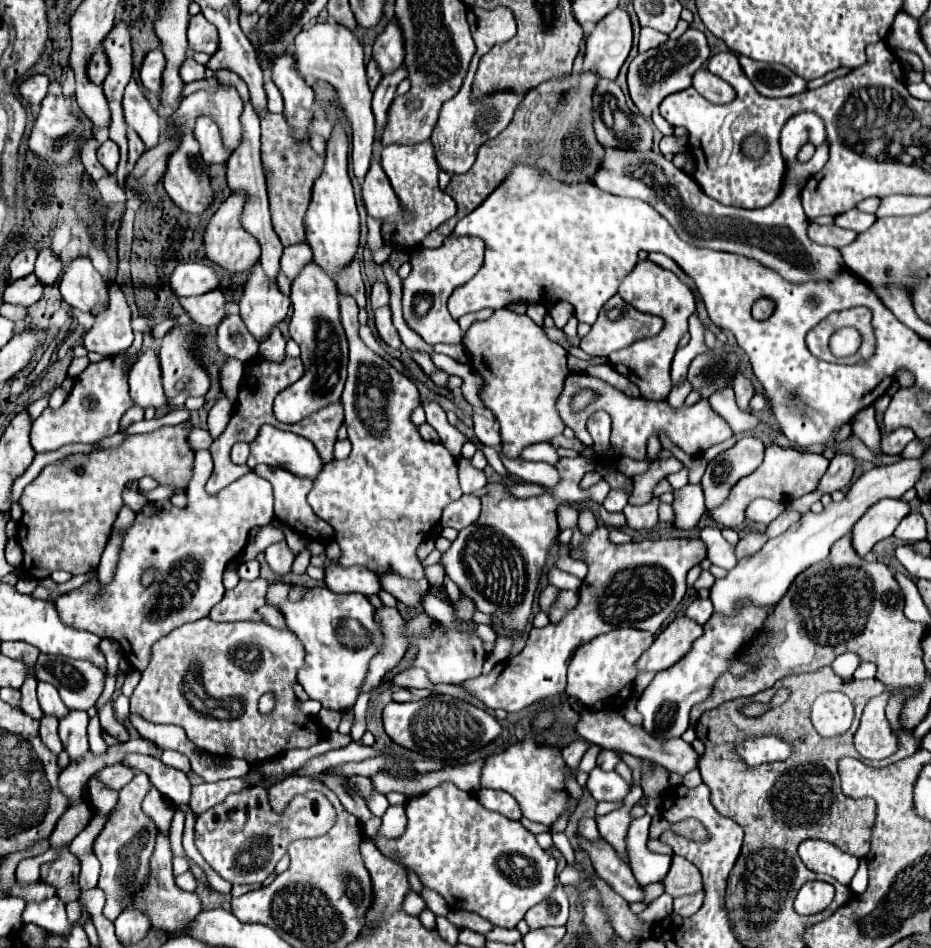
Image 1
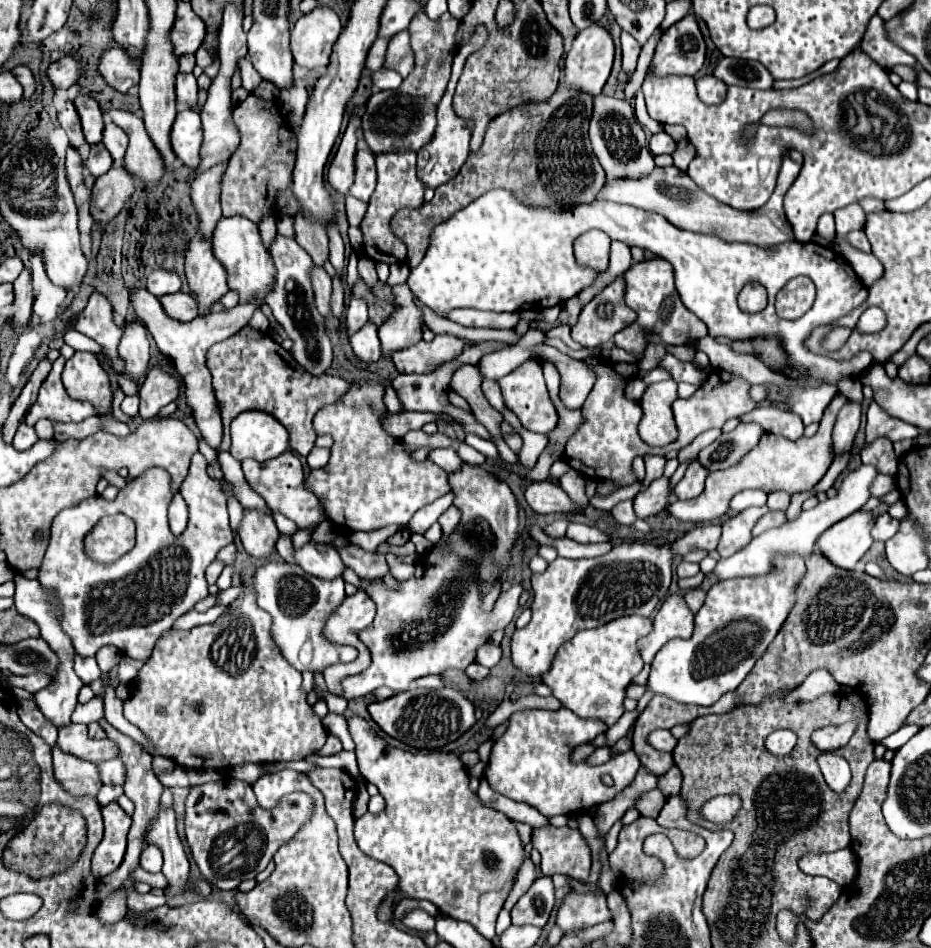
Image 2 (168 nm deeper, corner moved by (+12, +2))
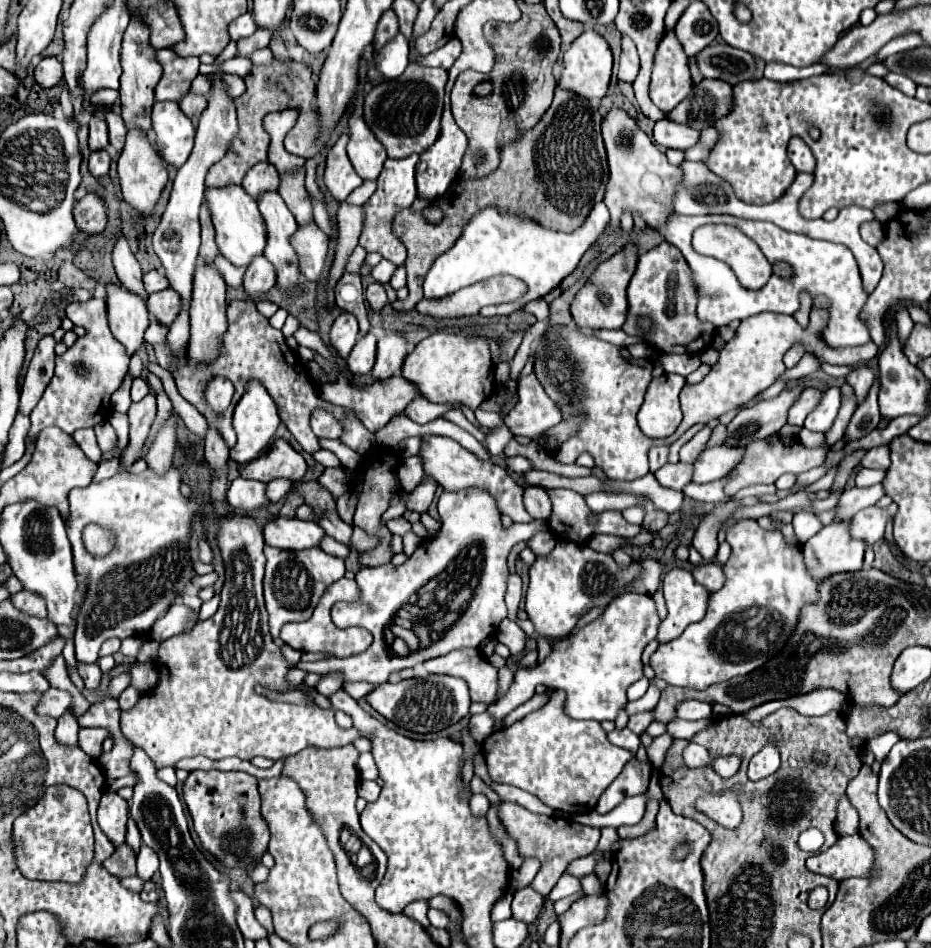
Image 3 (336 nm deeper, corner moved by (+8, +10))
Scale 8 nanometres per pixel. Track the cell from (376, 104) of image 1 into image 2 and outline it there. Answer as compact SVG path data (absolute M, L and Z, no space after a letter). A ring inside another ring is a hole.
M408 29L396 33L390 39L384 67L396 69L402 77L408 77L410 71L414 69L414 51L410 47L410 33L408 33Z

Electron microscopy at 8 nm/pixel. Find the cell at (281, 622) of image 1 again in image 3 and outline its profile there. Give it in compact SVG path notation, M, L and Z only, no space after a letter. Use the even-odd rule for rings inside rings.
M178 601L178 603L174 603L170 607L170 611L162 619L158 619L154 623L150 637L156 643L162 643L164 639L168 639L172 635L182 633L188 623L196 623L196 621L198 621L198 613L196 611L188 611L188 607Z

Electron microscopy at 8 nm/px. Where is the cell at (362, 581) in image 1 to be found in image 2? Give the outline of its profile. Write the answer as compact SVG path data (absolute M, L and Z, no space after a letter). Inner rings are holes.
M308 541L300 549L294 549L294 559L306 573L312 573L322 579L340 577L344 571L338 551L326 543Z

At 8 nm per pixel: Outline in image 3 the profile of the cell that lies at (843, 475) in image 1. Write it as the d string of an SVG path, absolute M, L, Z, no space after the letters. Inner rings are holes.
M858 367L854 369L848 377L846 377L846 383L854 389L854 395L856 395L856 401L858 405L862 405L862 401L866 399L872 383L874 383L874 371L870 367Z

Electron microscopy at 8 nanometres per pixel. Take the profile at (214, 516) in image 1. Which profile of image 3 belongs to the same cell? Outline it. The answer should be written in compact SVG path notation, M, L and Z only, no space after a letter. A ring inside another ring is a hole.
M171 466L168 473L154 473L152 469L146 469L138 475L122 471L116 473L110 479L104 479L100 483L92 483L84 489L72 489L70 491L70 515L66 519L66 531L68 539L72 543L74 551L74 569L76 575L82 577L86 585L86 597L80 603L78 617L76 617L76 659L80 663L94 663L98 659L100 645L110 637L136 637L136 635L148 635L152 625L164 617L170 609L170 605L180 597L186 587L194 581L196 573L192 567L188 545L196 537L196 523L202 521L202 535L206 531L206 505L210 503L206 491L200 487L200 483L192 489L190 497L182 497L180 486L182 484L179 470ZM88 523L98 523L108 529L112 529L118 537L116 549L108 557L92 557L82 541L80 533Z

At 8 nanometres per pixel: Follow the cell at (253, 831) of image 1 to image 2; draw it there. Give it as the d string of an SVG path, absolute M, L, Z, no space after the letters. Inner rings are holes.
M226 777L220 781L192 787L186 797L186 841L192 857L206 881L218 889L238 889L246 879L254 879L266 869L278 847L298 833L302 821L310 817L312 801L306 793L292 793L282 797L276 809L262 809L256 803L254 791L248 783Z

